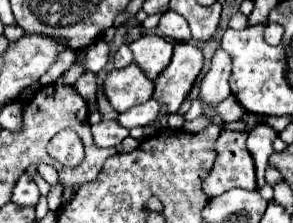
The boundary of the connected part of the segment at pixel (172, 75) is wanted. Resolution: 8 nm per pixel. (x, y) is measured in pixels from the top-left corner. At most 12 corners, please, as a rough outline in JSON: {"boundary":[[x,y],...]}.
{"boundary":[[198,46],[174,48],[154,80],[154,100],[166,106],[160,130],[176,114],[204,66]]}

